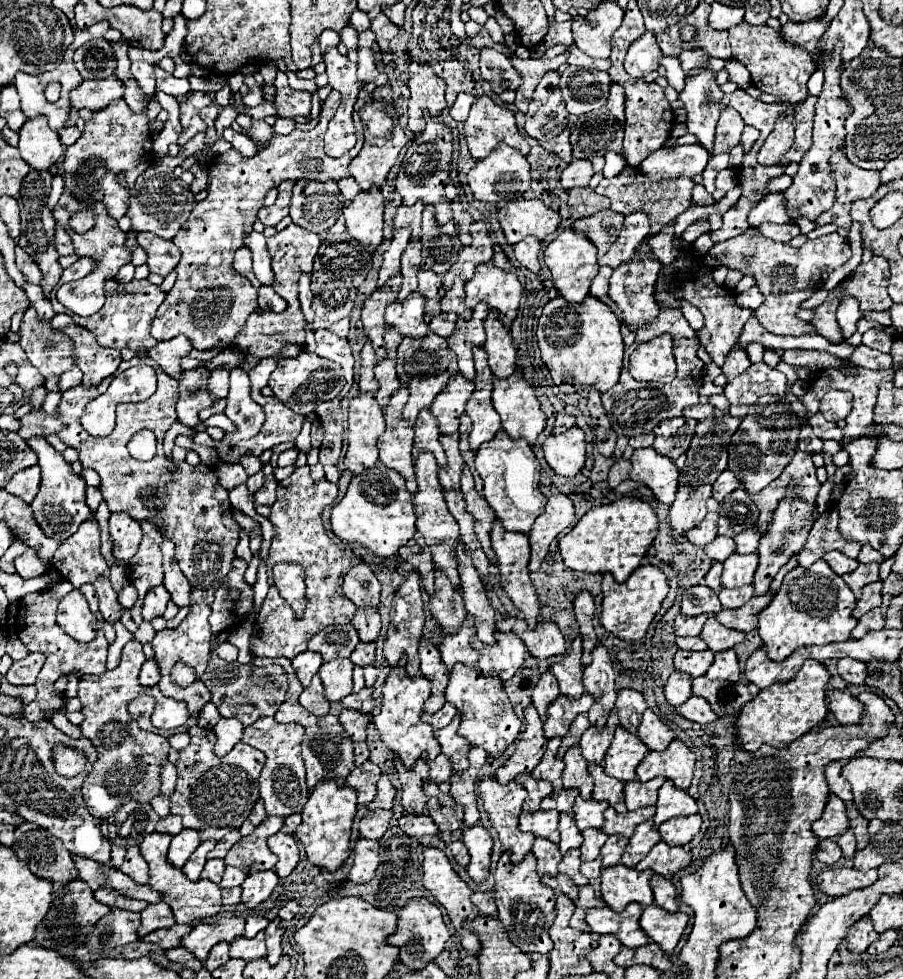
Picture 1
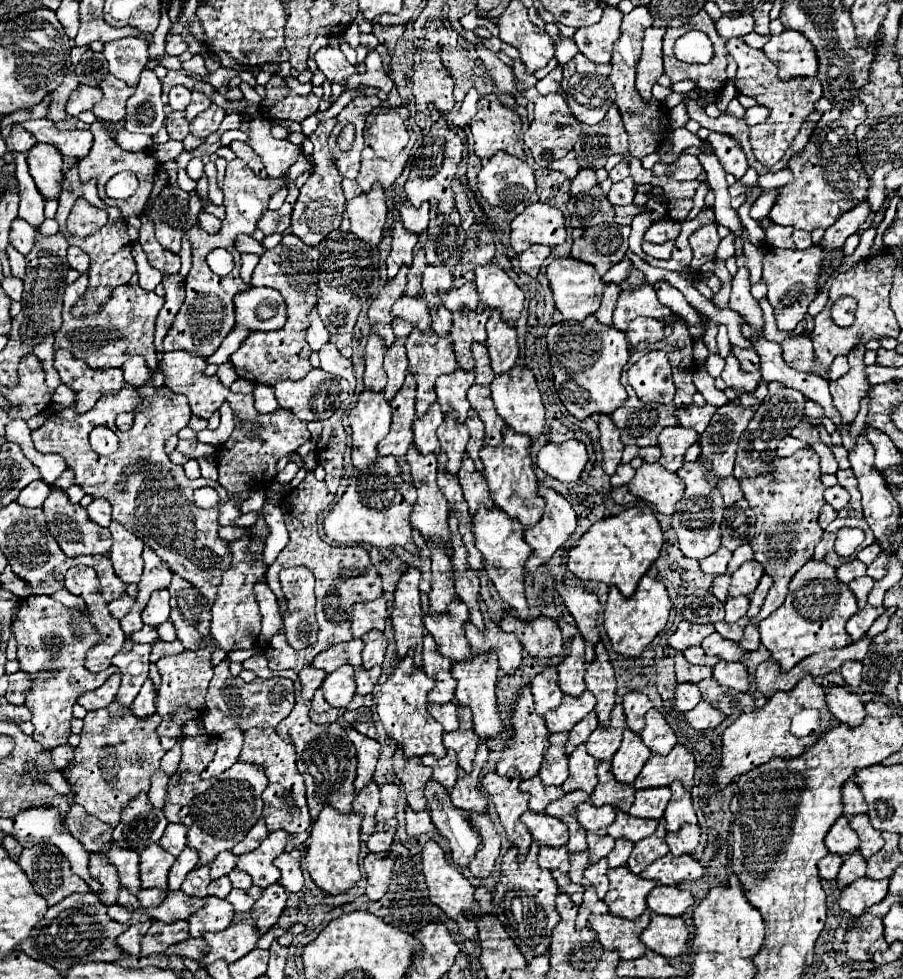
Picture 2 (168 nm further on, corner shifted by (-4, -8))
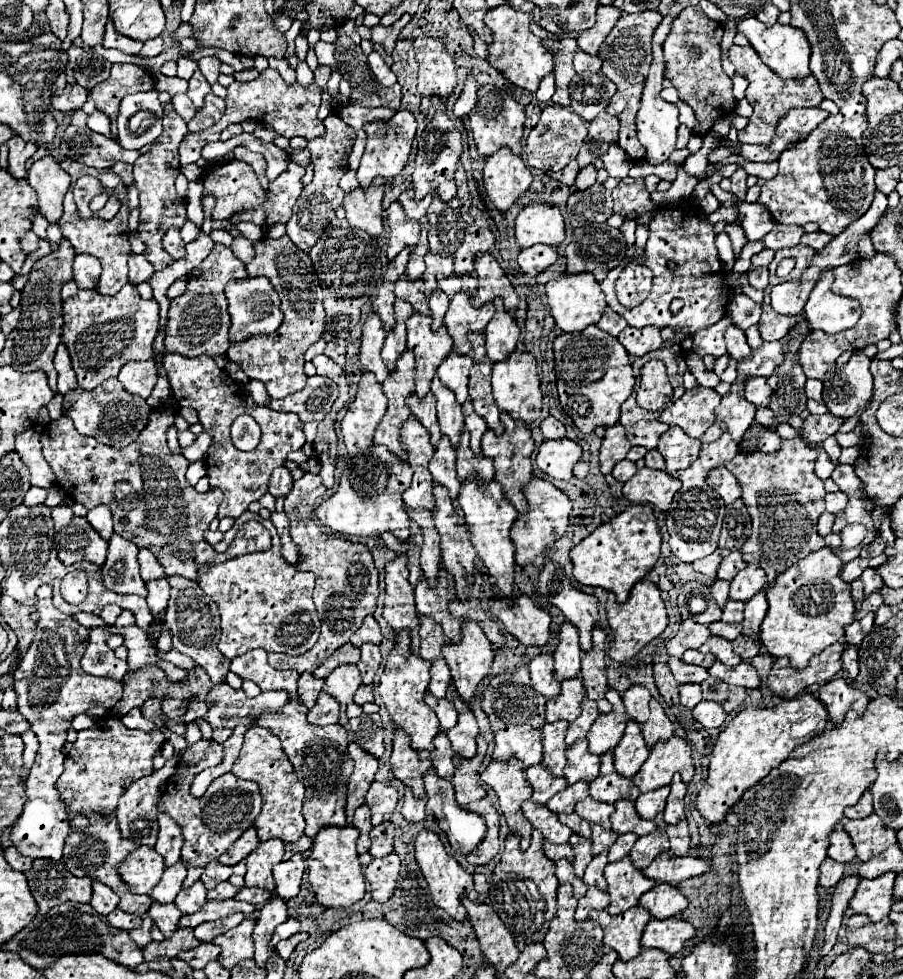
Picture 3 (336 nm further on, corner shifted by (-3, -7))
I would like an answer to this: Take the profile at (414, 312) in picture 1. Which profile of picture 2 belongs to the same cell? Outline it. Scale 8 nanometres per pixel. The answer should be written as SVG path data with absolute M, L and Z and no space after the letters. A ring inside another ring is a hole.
M418 294L418 296L414 296L414 298L402 296L402 298L392 306L392 316L406 320L406 322L410 322L414 328L420 328L420 330L428 330L430 324L432 324L430 314L428 314L428 308L426 308L426 298L424 298L422 294Z

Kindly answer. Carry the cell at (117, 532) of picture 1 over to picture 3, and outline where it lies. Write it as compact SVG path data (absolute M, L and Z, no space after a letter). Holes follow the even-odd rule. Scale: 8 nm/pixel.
M113 535L109 541L109 553L107 561L101 567L103 583L109 591L121 593L121 595L147 595L147 587L139 575L137 567L137 545L123 539L121 535Z

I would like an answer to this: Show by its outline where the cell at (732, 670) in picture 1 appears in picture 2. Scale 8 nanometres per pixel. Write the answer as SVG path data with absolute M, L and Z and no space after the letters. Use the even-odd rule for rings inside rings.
M720 660L714 666L714 678L718 684L734 688L738 692L748 692L748 672L742 662L726 662Z

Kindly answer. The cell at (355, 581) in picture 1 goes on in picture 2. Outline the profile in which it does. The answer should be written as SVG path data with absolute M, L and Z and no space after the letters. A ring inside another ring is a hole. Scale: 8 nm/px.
M378 596L378 600L370 600L366 604L354 604L352 608L352 634L360 638L362 634L378 628L384 630L388 612L386 612L386 598Z

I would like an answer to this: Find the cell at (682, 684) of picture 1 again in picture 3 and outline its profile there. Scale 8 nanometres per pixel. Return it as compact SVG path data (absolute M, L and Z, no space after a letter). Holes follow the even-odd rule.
M687 683L679 687L679 695L681 695L681 703L691 709L695 707L703 697L701 697L701 687L697 683Z

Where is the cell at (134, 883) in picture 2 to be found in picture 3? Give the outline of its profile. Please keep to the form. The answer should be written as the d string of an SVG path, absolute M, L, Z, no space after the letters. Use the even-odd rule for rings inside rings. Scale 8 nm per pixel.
M91 815L89 817L89 825L83 829L73 829L69 833L69 837L65 839L65 847L63 847L63 863L65 867L81 877L81 869L87 869L87 877L91 877L93 881L101 881L107 887L111 887L117 895L119 895L119 909L121 911L129 911L133 915L145 915L151 907L151 899L149 895L133 895L127 885L119 879L119 875L115 873L119 863L135 849L137 845L125 837L121 837L121 831L117 827L117 817L115 815Z

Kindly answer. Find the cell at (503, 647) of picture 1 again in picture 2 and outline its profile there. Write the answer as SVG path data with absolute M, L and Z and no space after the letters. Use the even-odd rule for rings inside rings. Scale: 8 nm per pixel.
M466 622L466 638L472 646L472 652L476 656L494 652L500 662L500 670L506 676L516 674L516 670L522 664L522 644L516 636L510 636L502 632L494 622L490 622L488 634L474 628L470 622Z

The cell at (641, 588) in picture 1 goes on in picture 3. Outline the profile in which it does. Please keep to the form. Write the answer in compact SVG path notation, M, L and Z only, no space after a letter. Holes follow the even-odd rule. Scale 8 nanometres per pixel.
M643 579L631 589L631 595L629 595L629 599L623 605L615 603L615 595L609 593L607 621L609 621L609 627L613 631L613 645L611 645L609 657L613 661L631 659L649 641L653 641L657 635L661 635L665 631L665 627L667 627L667 611L665 611L665 603L661 599L661 591L657 589L657 585L653 585L647 579Z

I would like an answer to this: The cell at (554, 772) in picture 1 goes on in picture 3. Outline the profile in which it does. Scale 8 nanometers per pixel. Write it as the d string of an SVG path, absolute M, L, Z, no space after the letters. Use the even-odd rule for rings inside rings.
M557 721L557 723L545 723L543 727L543 765L553 775L563 775L563 767L567 763L565 759L565 731L569 723Z

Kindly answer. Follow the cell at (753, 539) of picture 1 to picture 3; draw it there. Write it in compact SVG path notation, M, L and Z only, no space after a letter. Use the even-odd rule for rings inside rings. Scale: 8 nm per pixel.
M731 551L719 565L719 571L717 571L717 579L727 579L731 581L741 569L745 567L743 559L741 559L741 553L739 551Z

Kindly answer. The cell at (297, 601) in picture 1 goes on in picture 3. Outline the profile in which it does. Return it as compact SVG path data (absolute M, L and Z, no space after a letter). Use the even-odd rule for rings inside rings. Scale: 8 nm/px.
M245 511L235 520L233 527L224 533L222 541L213 548L218 553L223 553L235 538L242 524L255 519L261 521L265 529L269 529L273 537L273 545L269 551L241 555L231 561L201 567L197 583L199 587L217 603L221 615L221 639L219 651L227 659L235 659L247 651L261 648L273 653L285 655L303 655L309 651L319 639L319 617L311 599L315 579L313 573L299 571L297 567L289 565L281 555L281 539L269 519L259 517L257 513Z

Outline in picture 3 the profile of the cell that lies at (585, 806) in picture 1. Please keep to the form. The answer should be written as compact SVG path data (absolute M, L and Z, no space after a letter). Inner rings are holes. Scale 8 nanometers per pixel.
M587 797L587 799L583 799L583 801L579 801L579 803L575 805L575 813L577 813L579 817L587 819L589 823L597 823L597 825L601 825L601 827L605 827L605 829L611 829L609 817L611 817L613 811L615 811L613 805L595 801L593 797Z

